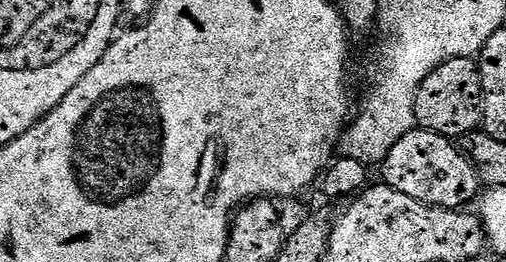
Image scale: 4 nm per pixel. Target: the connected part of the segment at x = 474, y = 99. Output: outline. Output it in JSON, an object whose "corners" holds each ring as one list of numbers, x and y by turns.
{"corners":[[473,58,453,59,440,65,416,93,417,126,447,137,461,137,482,127,482,78]]}

